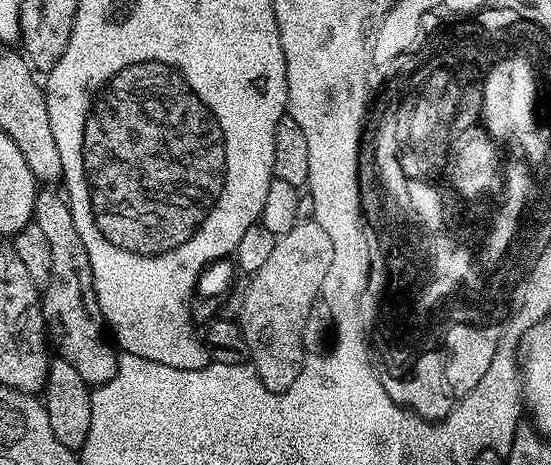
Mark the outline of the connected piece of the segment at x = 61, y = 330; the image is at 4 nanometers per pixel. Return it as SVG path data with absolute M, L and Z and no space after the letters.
M57 188L38 189L33 209L33 222L43 228L43 236L47 236L47 244L51 247L51 276L43 288L41 311L52 349L57 349L60 358L67 360L90 388L96 388L115 376L118 351L107 337L105 317L95 296L91 260L87 260L87 248L83 248L83 239L75 228L69 200L60 189L53 189Z

